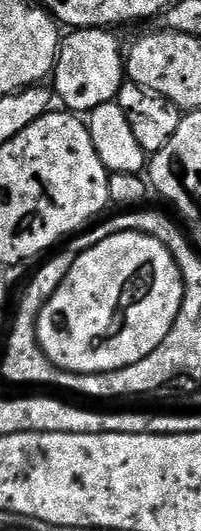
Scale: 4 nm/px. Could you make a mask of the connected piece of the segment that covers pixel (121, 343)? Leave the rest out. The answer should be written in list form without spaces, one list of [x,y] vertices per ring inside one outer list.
[[[141,232],[115,233],[75,256],[69,274],[65,274],[61,286],[57,286],[53,298],[49,298],[34,317],[33,327],[40,348],[51,364],[81,375],[133,366],[133,362],[141,362],[141,358],[153,354],[153,350],[165,342],[165,334],[169,334],[181,310],[184,287],[185,281],[173,254],[157,238]]]

